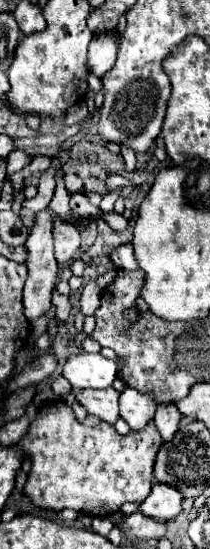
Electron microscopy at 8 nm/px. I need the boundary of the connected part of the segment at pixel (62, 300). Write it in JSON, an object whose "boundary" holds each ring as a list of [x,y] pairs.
{"boundary":[[[54,291],[52,303],[56,305],[56,319],[58,321],[64,321],[68,317],[68,313],[70,313],[70,301],[68,301],[68,297],[66,295],[60,295],[58,291]]]}

